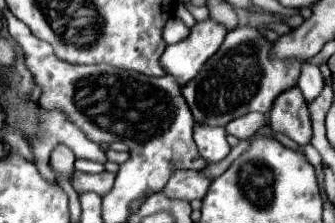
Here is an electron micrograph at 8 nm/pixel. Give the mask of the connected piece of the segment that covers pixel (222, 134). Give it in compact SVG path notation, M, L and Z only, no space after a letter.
M194 125L194 143L198 145L200 155L208 163L218 163L230 153L230 145L226 141L226 129L224 127L206 127L206 125Z

